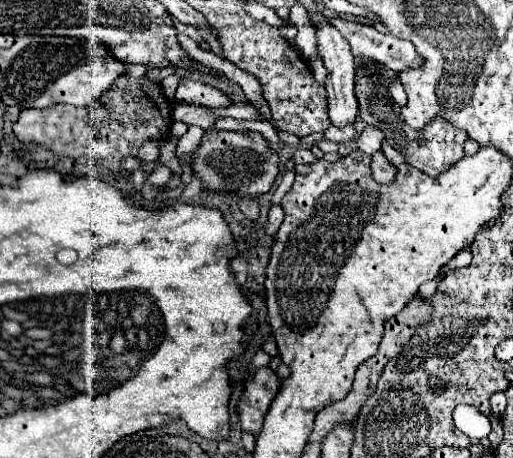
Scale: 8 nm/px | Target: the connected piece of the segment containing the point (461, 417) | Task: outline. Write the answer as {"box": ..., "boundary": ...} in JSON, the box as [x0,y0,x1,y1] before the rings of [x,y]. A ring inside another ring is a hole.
{"box":[453,405,491,439],"boundary":[[[457,405],[457,409],[453,411],[453,421],[455,421],[457,429],[463,431],[467,437],[483,439],[491,431],[489,419],[471,405]]]}

